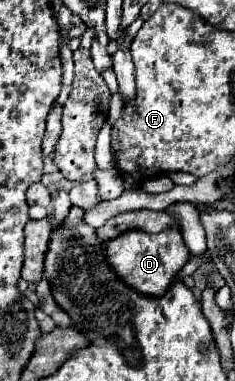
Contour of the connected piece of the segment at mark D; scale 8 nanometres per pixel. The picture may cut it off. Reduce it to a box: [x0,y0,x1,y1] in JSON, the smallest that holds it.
[106,228,190,296]

